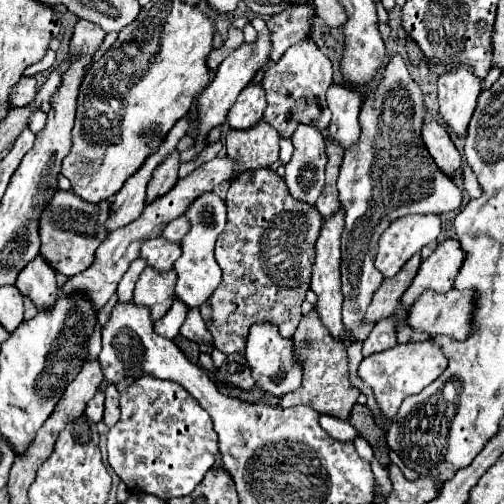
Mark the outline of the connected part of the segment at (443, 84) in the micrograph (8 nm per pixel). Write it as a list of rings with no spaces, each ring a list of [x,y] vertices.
[[[460,65],[438,77],[440,115],[446,127],[452,129],[458,137],[466,135],[480,89],[482,81],[478,81],[478,77],[474,77],[472,69],[466,65]]]

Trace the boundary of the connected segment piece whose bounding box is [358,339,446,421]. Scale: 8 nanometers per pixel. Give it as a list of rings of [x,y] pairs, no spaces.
[[[428,339],[424,343],[396,345],[394,349],[386,349],[364,357],[358,367],[358,377],[372,387],[382,413],[392,421],[398,415],[398,407],[402,405],[402,401],[410,395],[420,393],[424,387],[436,381],[444,369],[446,369],[446,357],[432,343],[432,339]]]

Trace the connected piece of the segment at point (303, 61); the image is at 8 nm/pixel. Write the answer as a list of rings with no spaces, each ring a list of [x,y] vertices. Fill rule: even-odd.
[[[310,37],[294,43],[280,61],[270,63],[262,77],[262,87],[266,91],[268,107],[264,119],[280,133],[280,137],[290,137],[298,123],[314,125],[326,129],[330,123],[330,109],[326,105],[326,91],[332,85],[332,63],[322,53],[318,43]]]

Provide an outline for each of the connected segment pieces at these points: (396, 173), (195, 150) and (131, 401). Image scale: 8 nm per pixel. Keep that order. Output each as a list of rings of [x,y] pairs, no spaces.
[[[400,55],[392,57],[388,65],[384,67],[382,81],[378,81],[376,89],[370,93],[370,97],[364,101],[362,111],[360,111],[360,127],[362,135],[358,141],[358,149],[350,149],[350,153],[344,153],[344,161],[340,167],[340,177],[338,177],[338,191],[340,191],[340,203],[346,215],[346,227],[342,233],[342,293],[346,297],[344,301],[344,325],[346,329],[352,331],[352,337],[356,341],[364,341],[374,327],[372,323],[364,325],[364,313],[370,303],[372,293],[378,289],[382,283],[382,273],[374,267],[374,257],[376,257],[376,247],[378,247],[378,237],[382,235],[388,225],[404,215],[410,213],[446,213],[454,211],[462,205],[462,191],[458,185],[442,173],[436,163],[432,161],[430,153],[422,145],[420,139],[420,127],[424,121],[424,99],[418,89],[418,85],[412,81],[404,61]]]
[[[260,17],[252,19],[252,25],[254,25],[254,29],[256,29],[256,33],[258,33],[256,41],[243,43],[236,51],[232,51],[230,57],[226,57],[226,59],[222,61],[222,65],[220,65],[220,69],[218,69],[214,81],[210,81],[210,85],[200,93],[200,97],[198,97],[198,113],[200,113],[200,117],[198,117],[198,121],[200,121],[198,139],[196,139],[196,145],[194,145],[192,149],[180,153],[180,161],[182,161],[182,163],[194,159],[194,157],[202,151],[202,143],[204,143],[204,137],[208,135],[208,131],[210,131],[212,127],[218,127],[218,125],[226,119],[226,113],[228,113],[228,109],[234,105],[238,93],[240,93],[240,91],[254,79],[254,75],[270,61],[272,47],[270,47],[270,29],[268,29],[268,25],[266,25],[266,21],[260,19]]]
[[[142,377],[134,381],[120,395],[120,421],[108,431],[108,463],[118,477],[128,485],[130,493],[152,493],[164,501],[172,497],[184,497],[204,479],[218,455],[218,435],[214,433],[208,411],[178,383],[162,381],[154,377]]]

